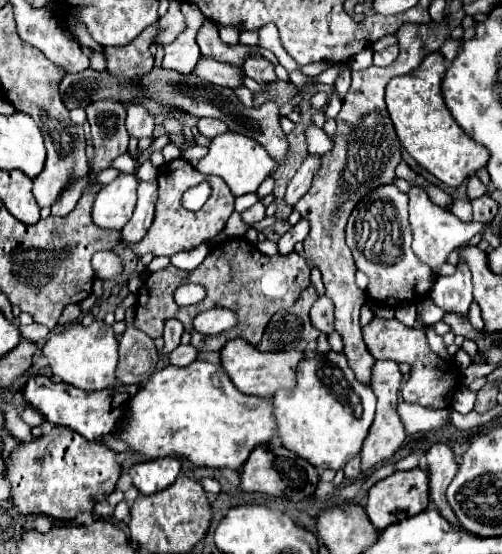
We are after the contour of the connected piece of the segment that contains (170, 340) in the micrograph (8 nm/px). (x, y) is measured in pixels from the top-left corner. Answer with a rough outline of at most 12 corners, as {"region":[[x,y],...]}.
{"region":[[179,320],[165,322],[165,346],[167,358],[181,342],[183,324]]}

